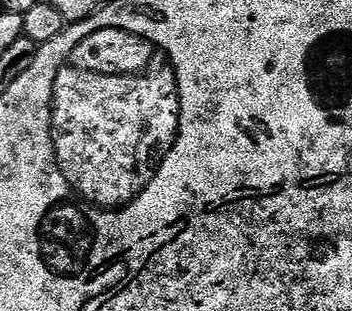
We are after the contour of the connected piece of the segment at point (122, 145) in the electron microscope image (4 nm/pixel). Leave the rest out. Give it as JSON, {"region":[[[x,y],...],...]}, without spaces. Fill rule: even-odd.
{"region":[[[65,73],[59,79],[58,88],[51,93],[51,136],[57,165],[76,195],[100,209],[118,209],[143,192],[139,188],[139,93],[123,99],[123,113],[97,111],[111,105],[99,105],[95,95],[81,95],[95,93],[93,83],[93,77],[81,73]]]}

